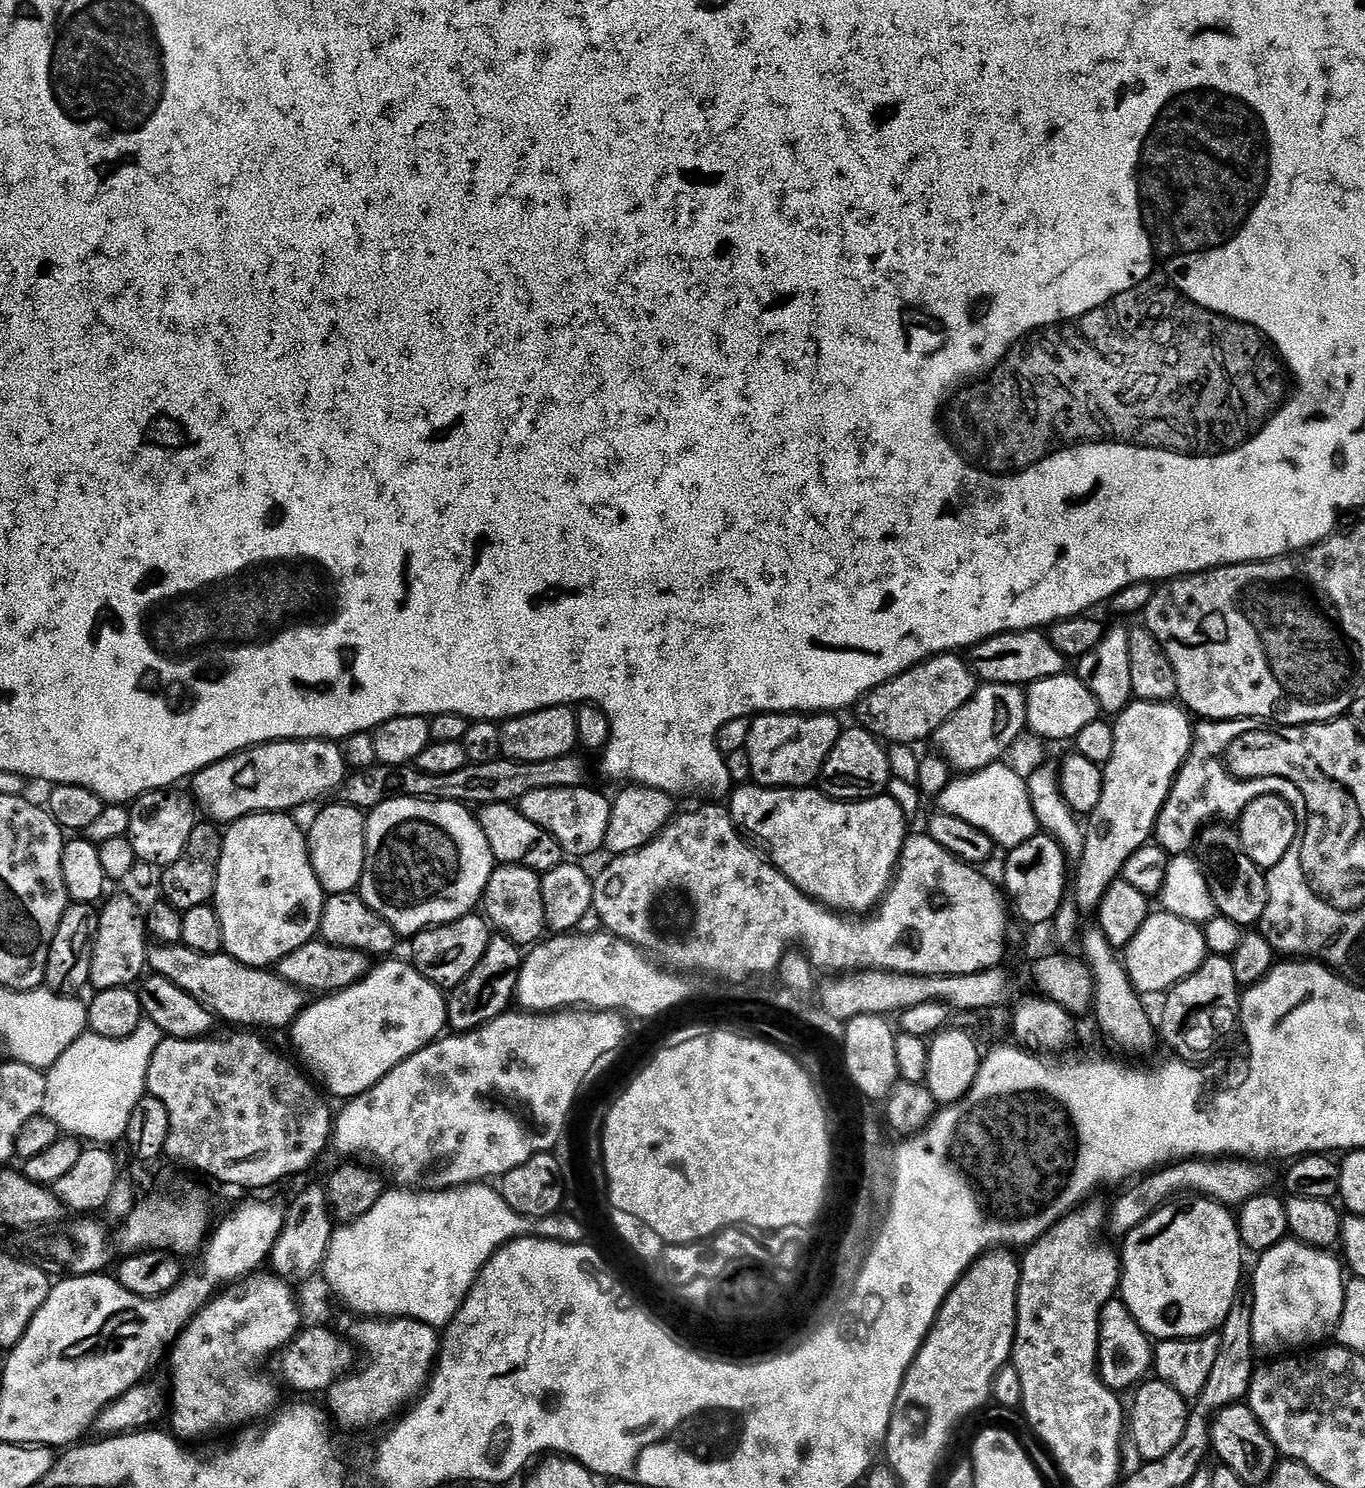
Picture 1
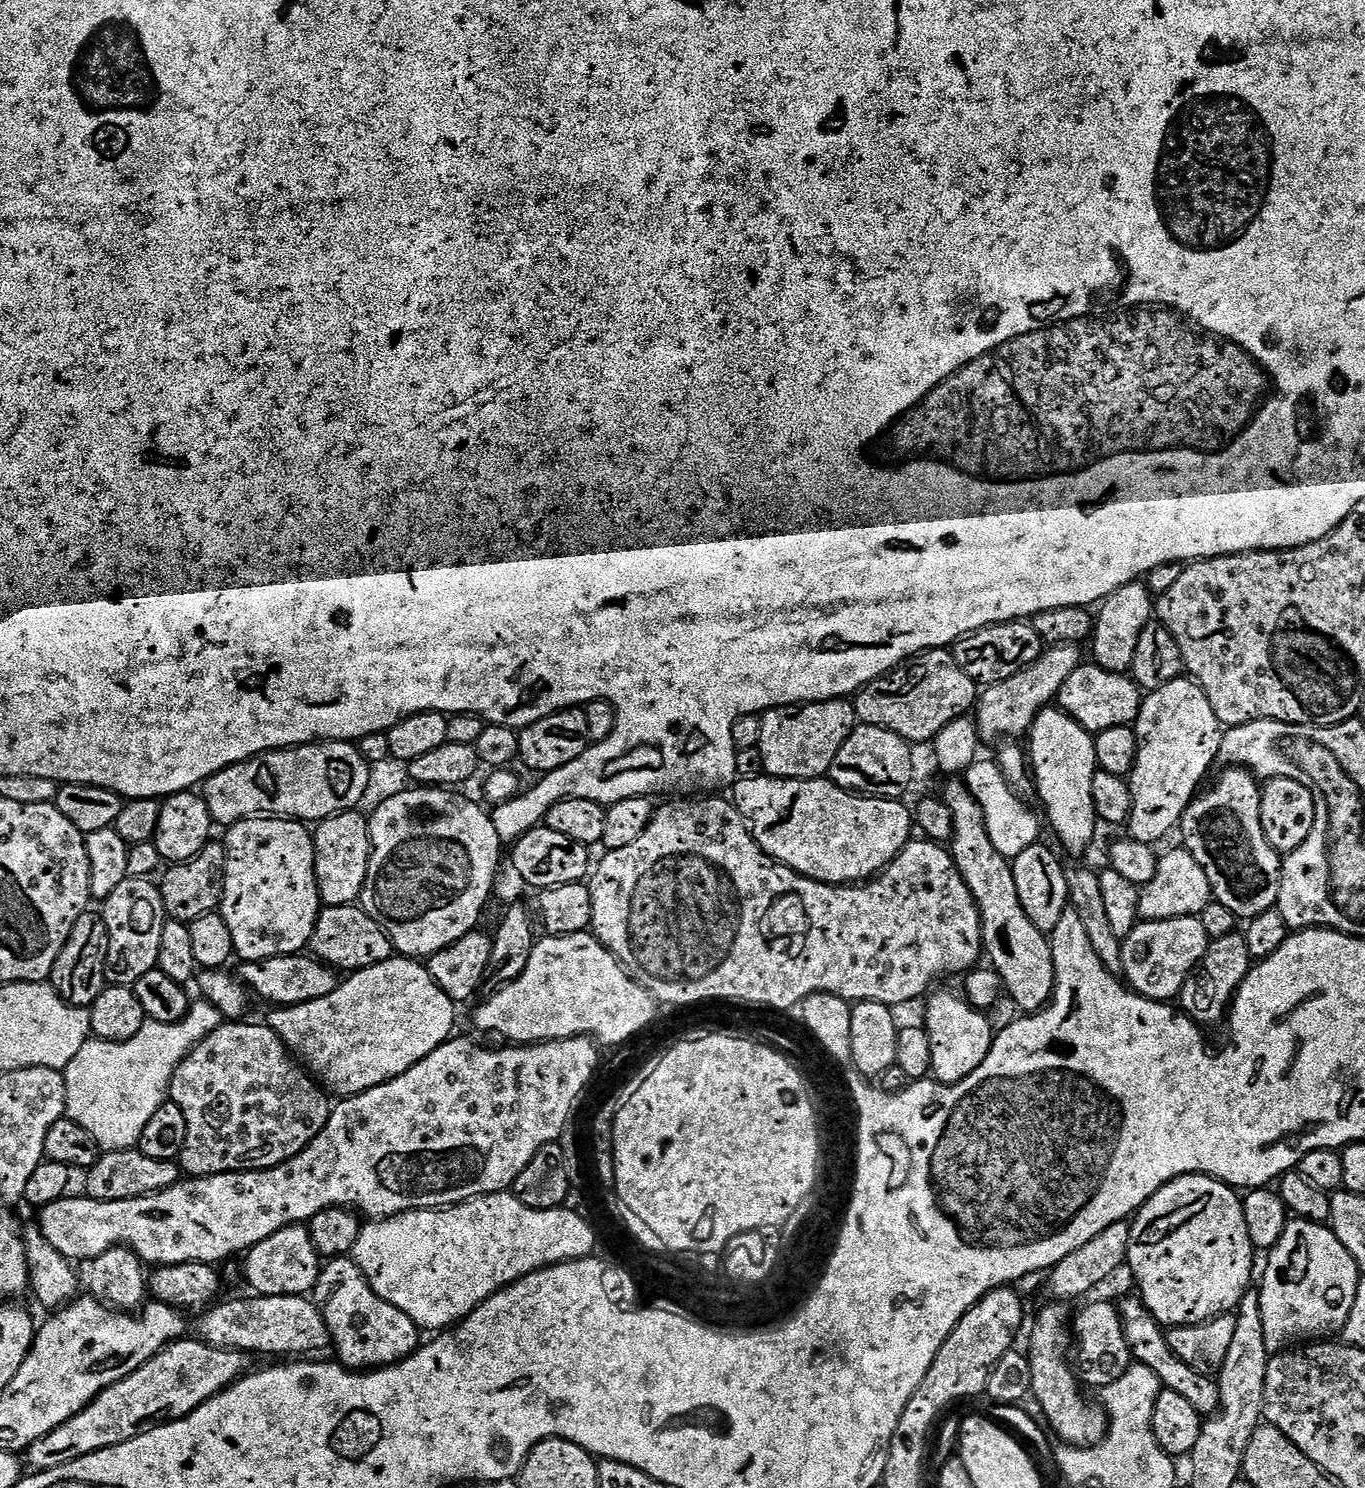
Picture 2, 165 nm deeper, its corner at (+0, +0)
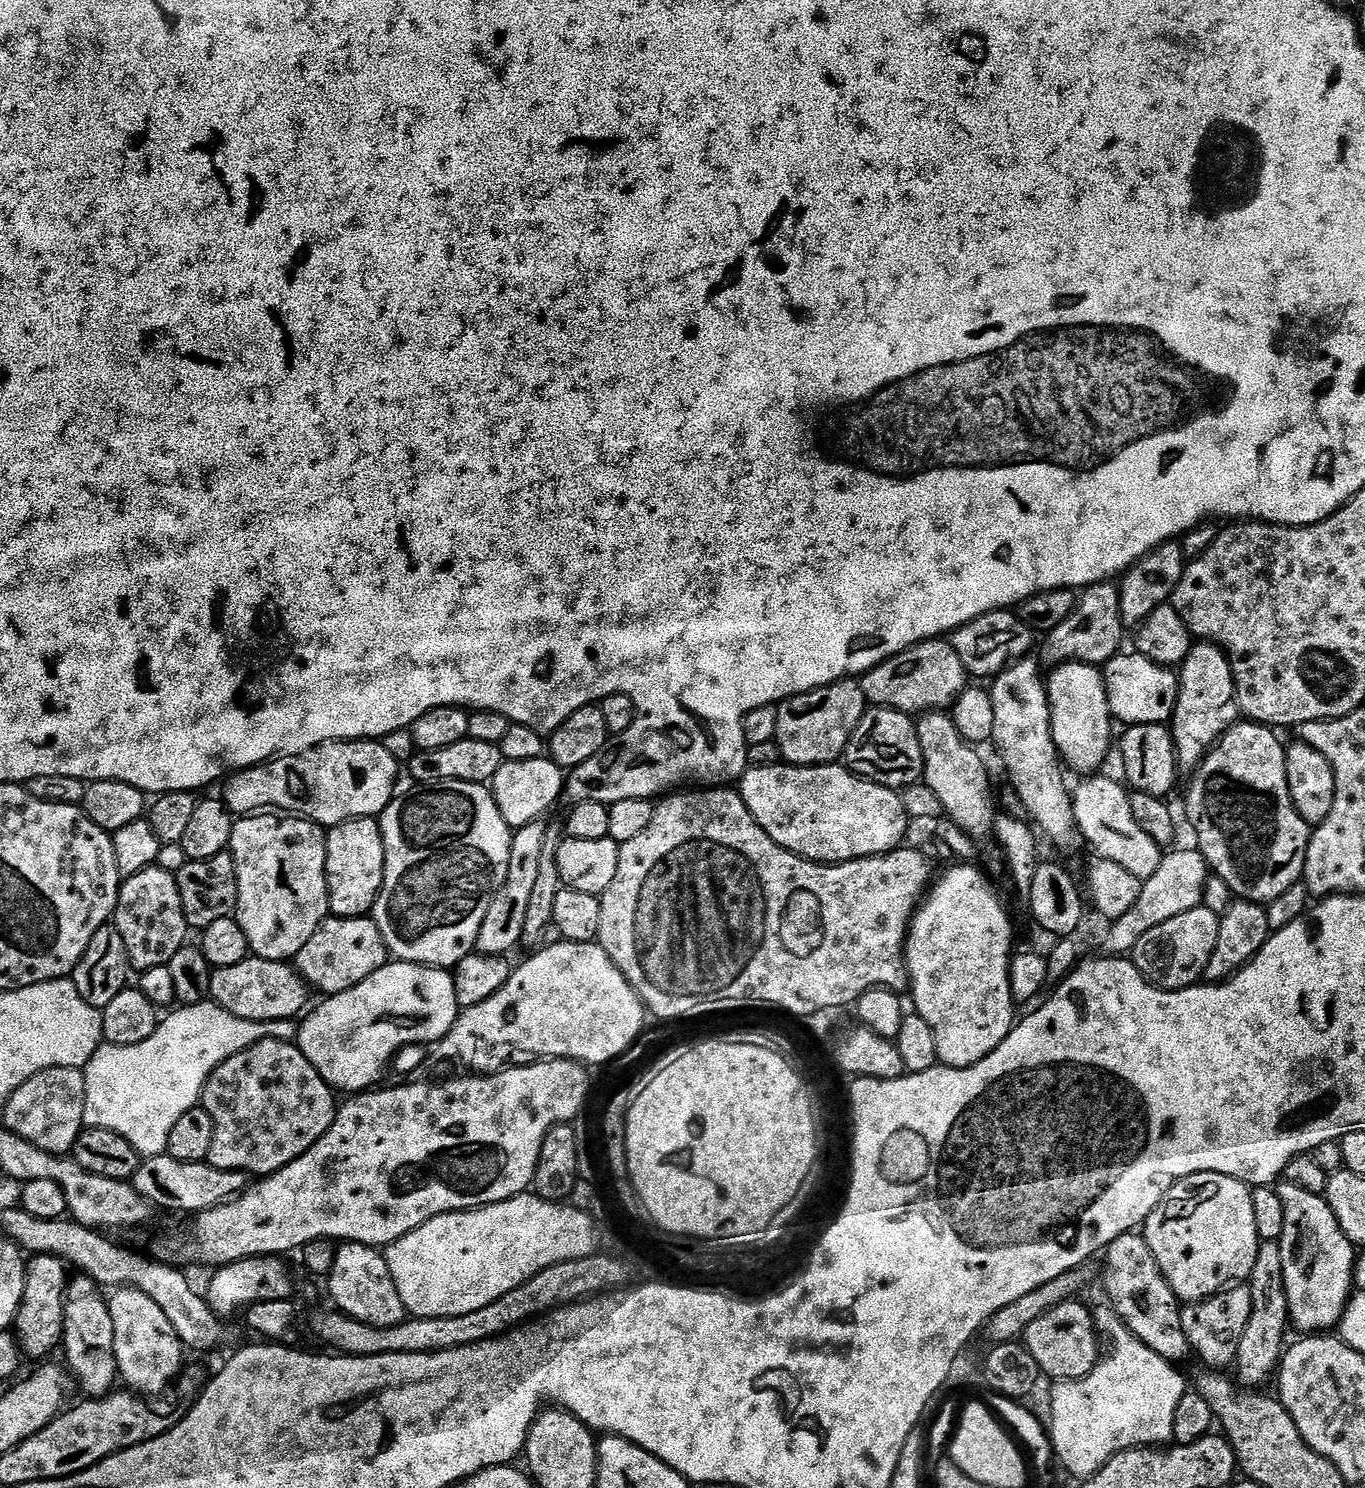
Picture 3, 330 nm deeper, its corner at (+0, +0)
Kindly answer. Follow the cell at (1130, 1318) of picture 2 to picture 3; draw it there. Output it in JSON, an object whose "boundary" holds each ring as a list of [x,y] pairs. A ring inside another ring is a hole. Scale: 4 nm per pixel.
{"boundary":[[[1147,1246],[1140,1248],[1107,1249],[1108,1261],[1102,1268],[1104,1292],[1108,1295],[1107,1303],[1118,1314],[1118,1318],[1136,1335],[1154,1354],[1173,1362],[1181,1362],[1190,1356],[1188,1339],[1182,1334],[1181,1301],[1177,1300],[1174,1290],[1166,1282],[1162,1270],[1157,1266],[1154,1254]]]}

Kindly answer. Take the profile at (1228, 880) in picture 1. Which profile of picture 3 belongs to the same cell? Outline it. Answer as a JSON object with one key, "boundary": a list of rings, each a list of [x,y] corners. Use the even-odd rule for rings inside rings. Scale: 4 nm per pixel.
{"boundary":[[[1237,722],[1216,741],[1214,747],[1200,761],[1195,769],[1196,777],[1192,780],[1192,785],[1188,788],[1188,820],[1192,823],[1192,828],[1196,831],[1196,840],[1198,850],[1204,856],[1205,862],[1208,863],[1209,869],[1214,876],[1221,879],[1222,882],[1229,887],[1233,897],[1241,900],[1250,900],[1254,904],[1269,905],[1282,894],[1286,894],[1286,890],[1290,890],[1293,886],[1301,883],[1304,874],[1304,863],[1306,862],[1306,850],[1309,844],[1313,843],[1313,829],[1304,821],[1302,816],[1298,814],[1298,810],[1292,804],[1290,798],[1290,788],[1288,779],[1286,778],[1286,748],[1280,740],[1275,736],[1271,727],[1255,722]]]}

